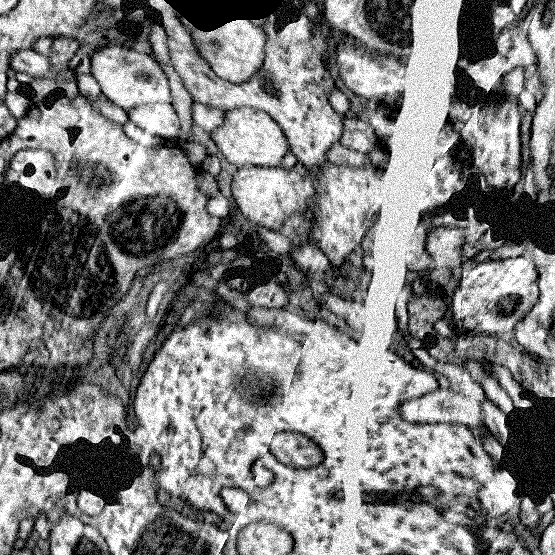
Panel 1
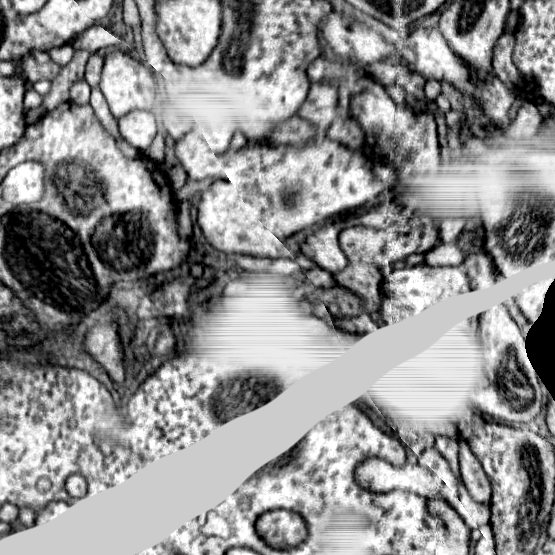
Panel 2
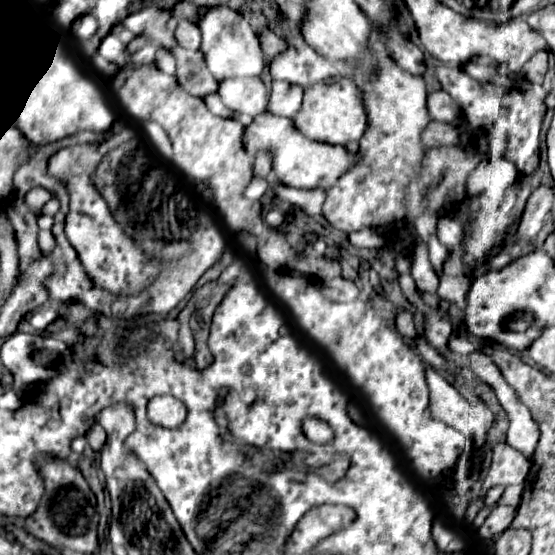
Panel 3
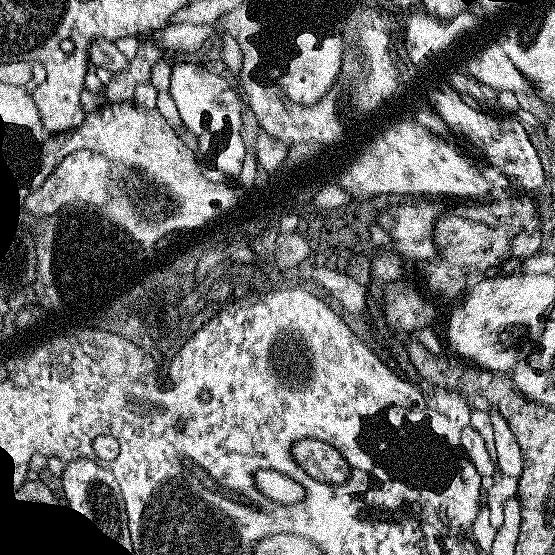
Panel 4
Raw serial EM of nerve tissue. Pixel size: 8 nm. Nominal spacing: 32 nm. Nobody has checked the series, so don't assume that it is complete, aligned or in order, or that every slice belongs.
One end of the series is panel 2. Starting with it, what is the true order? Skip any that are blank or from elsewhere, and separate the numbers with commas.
2, 4, 1, 3

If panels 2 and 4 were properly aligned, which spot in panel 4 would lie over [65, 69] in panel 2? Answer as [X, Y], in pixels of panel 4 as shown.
[127, 63]

